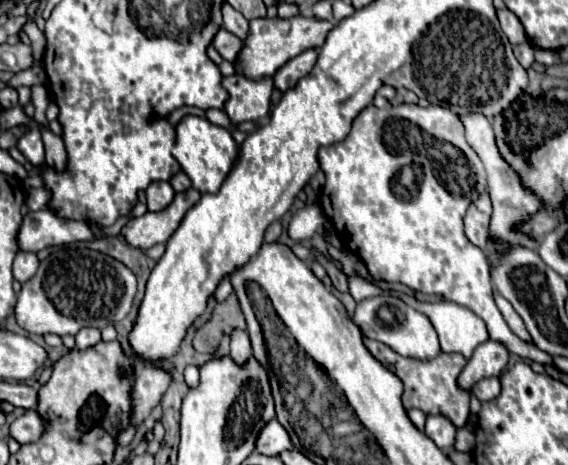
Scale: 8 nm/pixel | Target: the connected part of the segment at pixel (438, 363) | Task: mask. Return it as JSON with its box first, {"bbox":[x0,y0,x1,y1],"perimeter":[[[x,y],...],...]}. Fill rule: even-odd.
{"bbox":[364,338,470,428],"perimeter":[[[366,338],[364,344],[378,362],[382,362],[390,372],[394,372],[404,382],[402,402],[404,402],[406,410],[408,408],[420,408],[424,414],[444,412],[444,416],[448,416],[458,428],[462,428],[466,424],[466,418],[470,414],[470,408],[468,408],[470,394],[460,392],[460,388],[456,388],[456,376],[460,374],[460,370],[466,364],[464,356],[440,352],[432,360],[414,360],[414,358],[404,358],[404,356],[392,352],[386,344],[380,344],[378,340],[368,340]]]}

